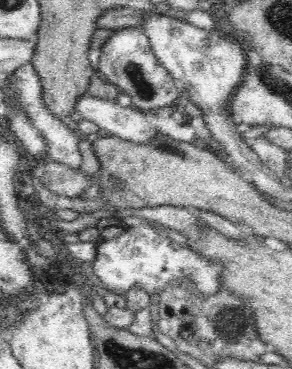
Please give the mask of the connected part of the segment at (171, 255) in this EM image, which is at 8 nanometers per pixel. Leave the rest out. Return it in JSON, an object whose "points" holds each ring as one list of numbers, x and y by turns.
{"points":[[150,225,126,227,122,234,96,243,96,256,92,262,94,274,102,281,104,288,112,293,125,295,137,286,150,295,154,292,160,295,174,280,180,278,189,278,195,284,195,290,203,296,212,296,221,288,221,262,208,260,203,254,171,240]]}

